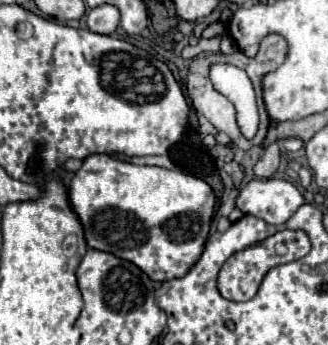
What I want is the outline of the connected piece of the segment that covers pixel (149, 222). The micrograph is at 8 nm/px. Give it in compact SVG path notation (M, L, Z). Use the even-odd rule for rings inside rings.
M89 155L85 159L69 183L69 201L83 223L89 247L135 263L153 281L171 281L189 273L203 253L215 211L215 193L203 179L163 167L139 167L109 155Z

